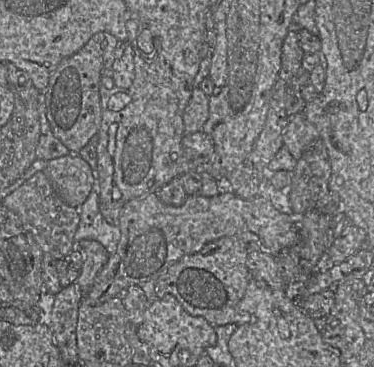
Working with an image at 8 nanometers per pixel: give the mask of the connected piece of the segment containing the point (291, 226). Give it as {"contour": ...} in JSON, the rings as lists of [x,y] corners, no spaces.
{"contour":[[[221,191],[212,197],[188,195],[180,206],[167,205],[156,193],[148,193],[122,206],[119,228],[121,238],[116,251],[109,255],[80,304],[97,306],[115,296],[122,296],[132,285],[140,287],[139,284],[157,280],[184,256],[197,253],[206,244],[222,237],[237,238],[272,257],[288,251],[300,240],[295,215],[281,213],[263,196],[245,200],[232,191]]]}

